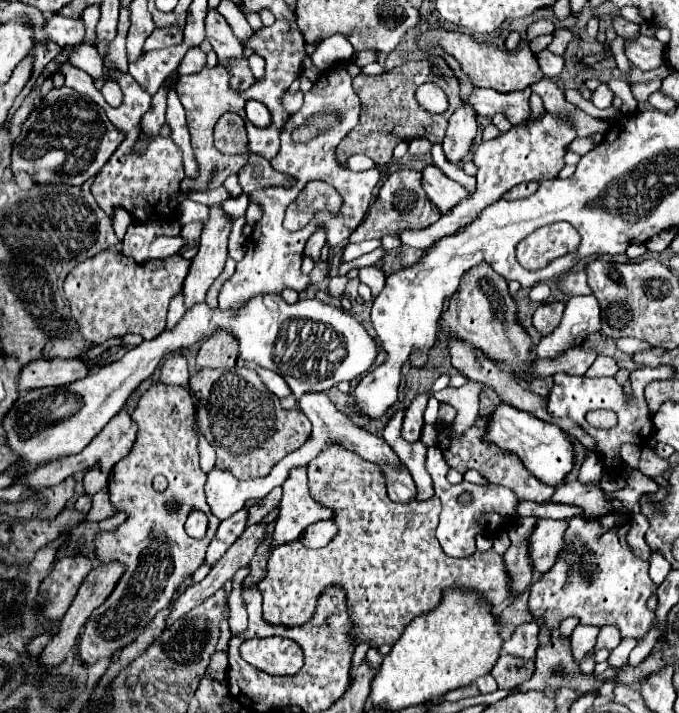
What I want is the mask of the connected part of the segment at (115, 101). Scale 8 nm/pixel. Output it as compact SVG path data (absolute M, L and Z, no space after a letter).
M106 79L104 87L102 87L102 95L104 95L104 99L106 99L112 107L118 107L120 101L122 101L122 97L124 97L122 91L120 91L120 87L118 87L118 83L112 81L112 79Z

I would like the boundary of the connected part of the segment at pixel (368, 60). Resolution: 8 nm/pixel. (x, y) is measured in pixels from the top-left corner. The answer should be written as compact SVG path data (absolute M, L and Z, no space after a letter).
M362 51L359 53L356 53L353 57L353 63L358 65L359 67L364 67L368 64L371 64L373 62L376 62L378 58L378 52L377 51Z

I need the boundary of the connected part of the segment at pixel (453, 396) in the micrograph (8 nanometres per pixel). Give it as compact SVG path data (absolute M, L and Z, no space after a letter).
M468 382L459 388L446 387L446 389L434 393L434 397L438 401L450 403L458 411L456 419L450 423L452 437L460 437L460 433L466 433L476 423L476 419L478 419L478 395L480 395L481 390L480 384Z

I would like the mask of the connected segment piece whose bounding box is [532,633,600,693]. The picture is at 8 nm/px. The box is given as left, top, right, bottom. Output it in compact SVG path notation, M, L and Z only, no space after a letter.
M552 633L550 643L542 645L536 653L536 669L534 669L534 689L542 693L552 693L562 687L570 689L598 689L598 675L584 675L578 669L578 663L572 661L568 639L560 639L558 633Z

